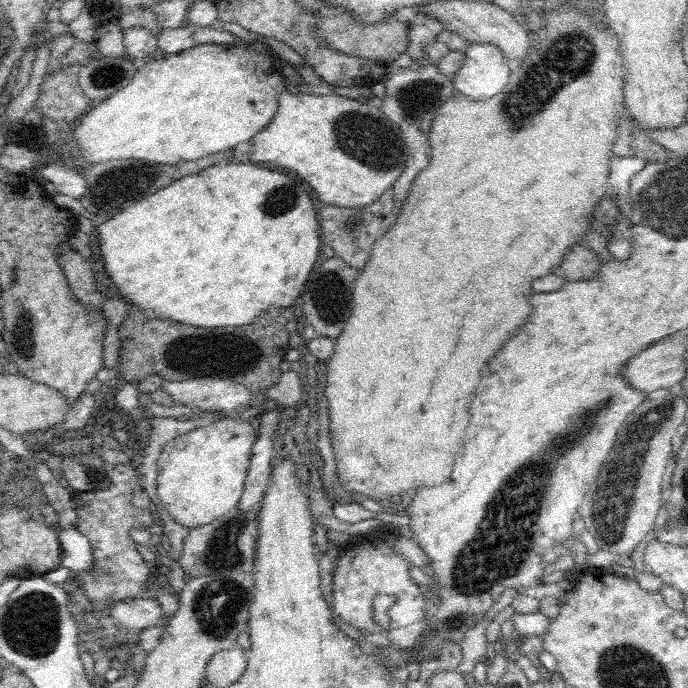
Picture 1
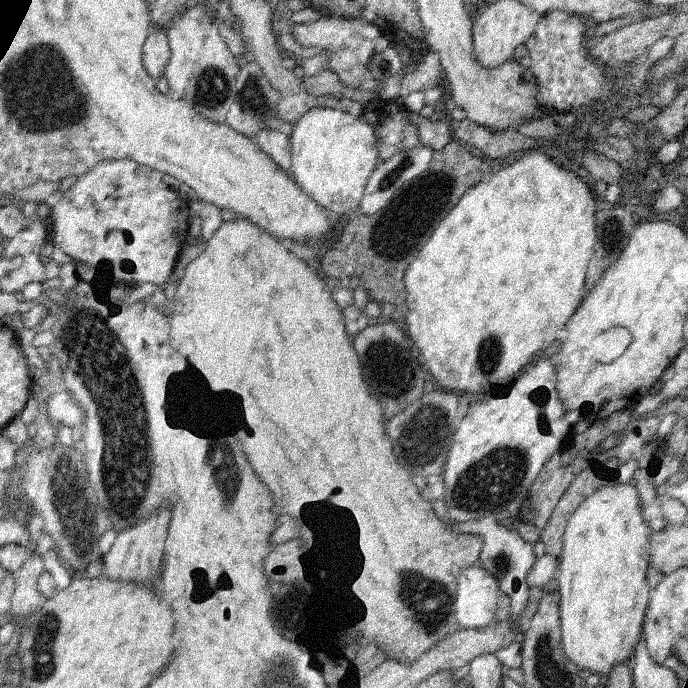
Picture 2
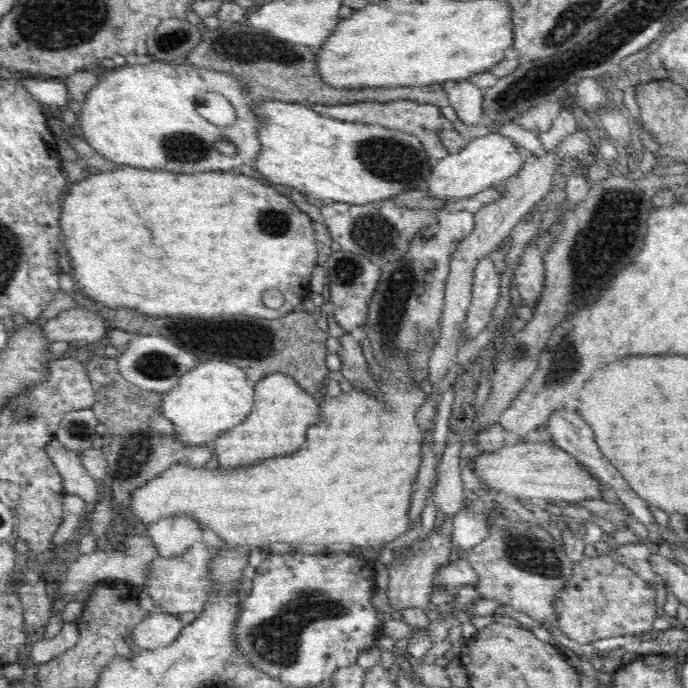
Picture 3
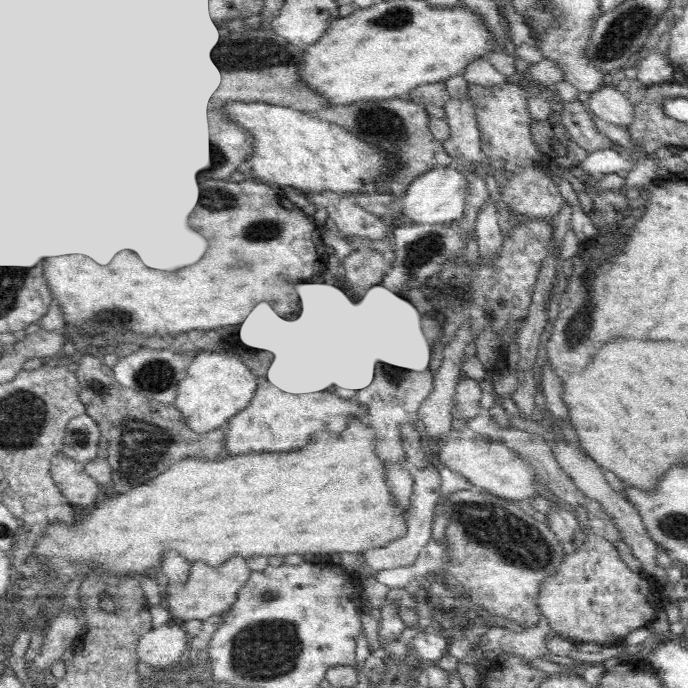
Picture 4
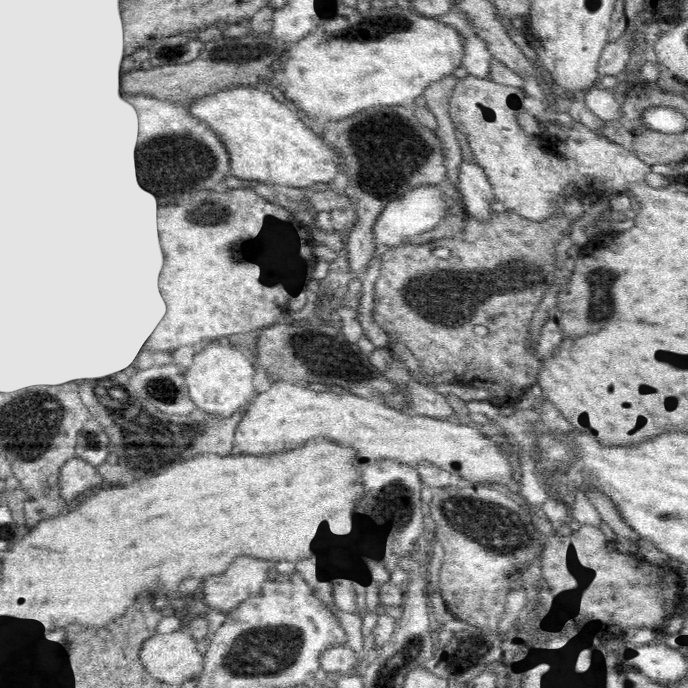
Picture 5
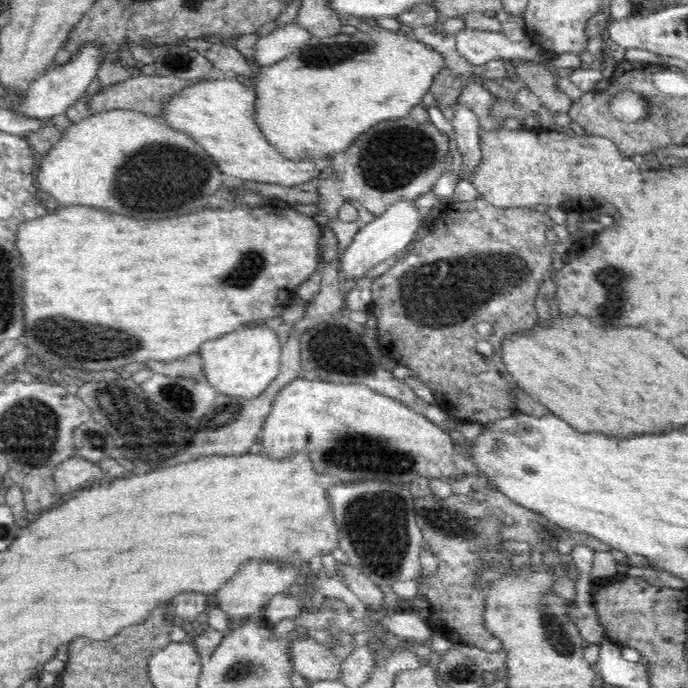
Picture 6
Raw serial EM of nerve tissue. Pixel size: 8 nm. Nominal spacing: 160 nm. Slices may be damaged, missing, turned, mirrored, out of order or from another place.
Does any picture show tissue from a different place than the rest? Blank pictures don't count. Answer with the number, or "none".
none

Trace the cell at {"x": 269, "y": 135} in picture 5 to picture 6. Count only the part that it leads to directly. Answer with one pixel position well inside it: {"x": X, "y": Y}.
{"x": 219, "y": 114}

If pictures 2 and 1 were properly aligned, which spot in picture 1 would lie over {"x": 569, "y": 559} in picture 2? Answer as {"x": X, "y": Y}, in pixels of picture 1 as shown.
{"x": 385, "y": 25}

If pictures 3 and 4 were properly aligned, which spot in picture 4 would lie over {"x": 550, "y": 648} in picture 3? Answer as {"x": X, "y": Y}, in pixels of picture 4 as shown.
{"x": 548, "y": 652}

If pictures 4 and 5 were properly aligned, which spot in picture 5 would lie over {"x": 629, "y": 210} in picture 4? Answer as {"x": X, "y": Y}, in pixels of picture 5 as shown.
{"x": 637, "y": 217}

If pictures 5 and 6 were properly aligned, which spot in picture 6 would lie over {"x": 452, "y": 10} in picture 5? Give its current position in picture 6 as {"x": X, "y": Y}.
{"x": 455, "y": 12}

